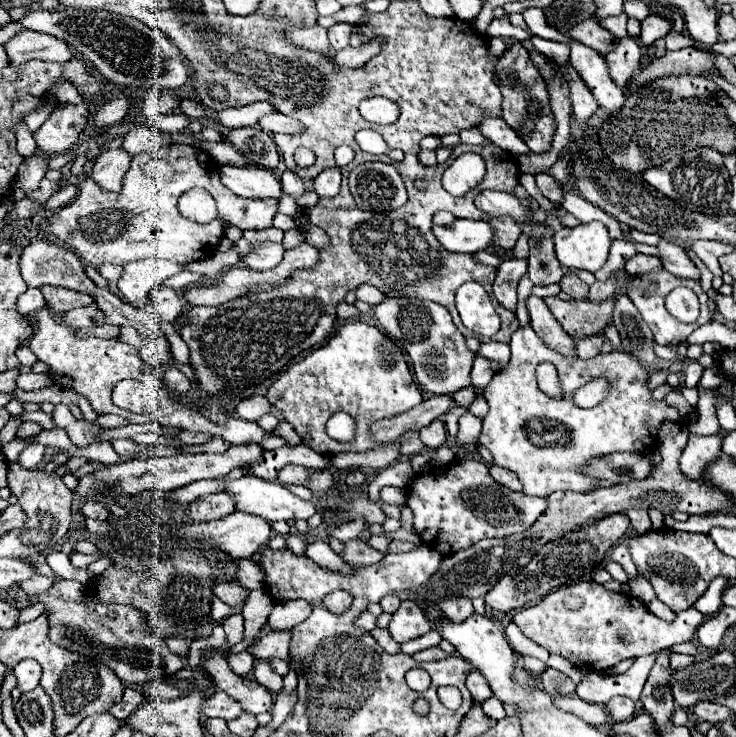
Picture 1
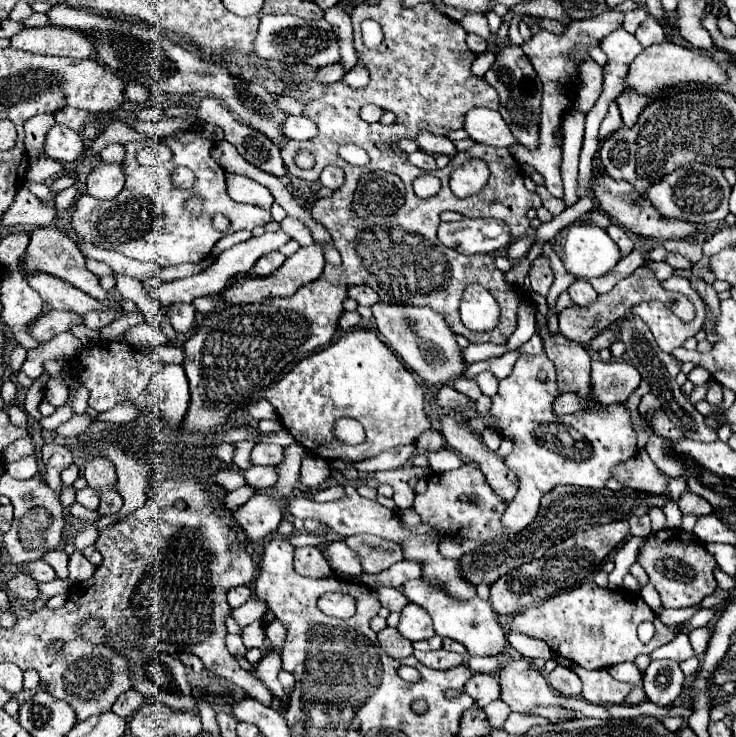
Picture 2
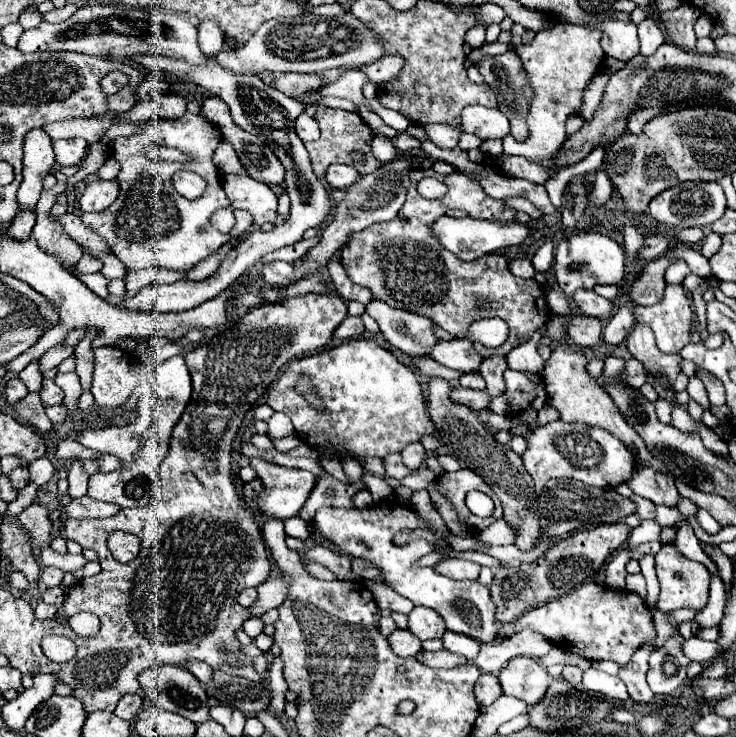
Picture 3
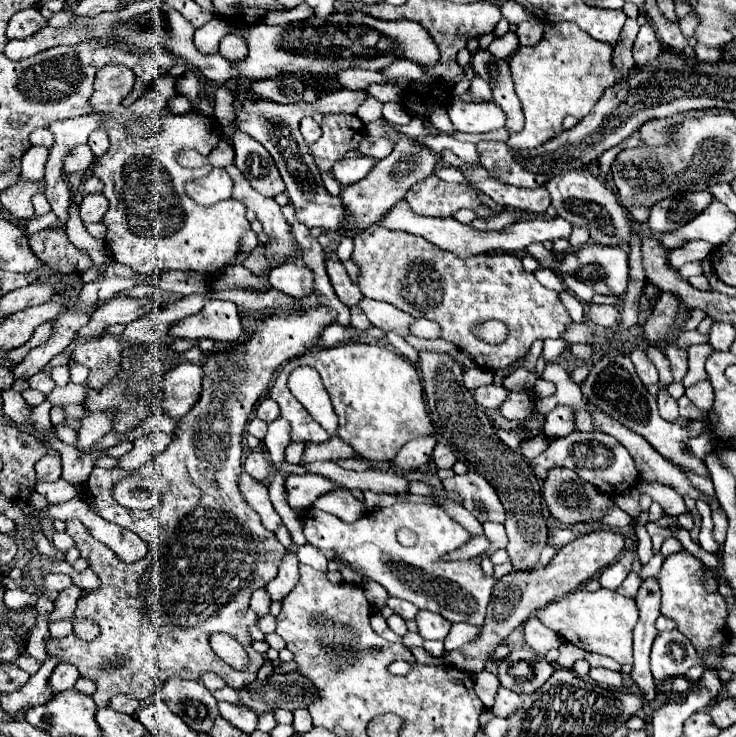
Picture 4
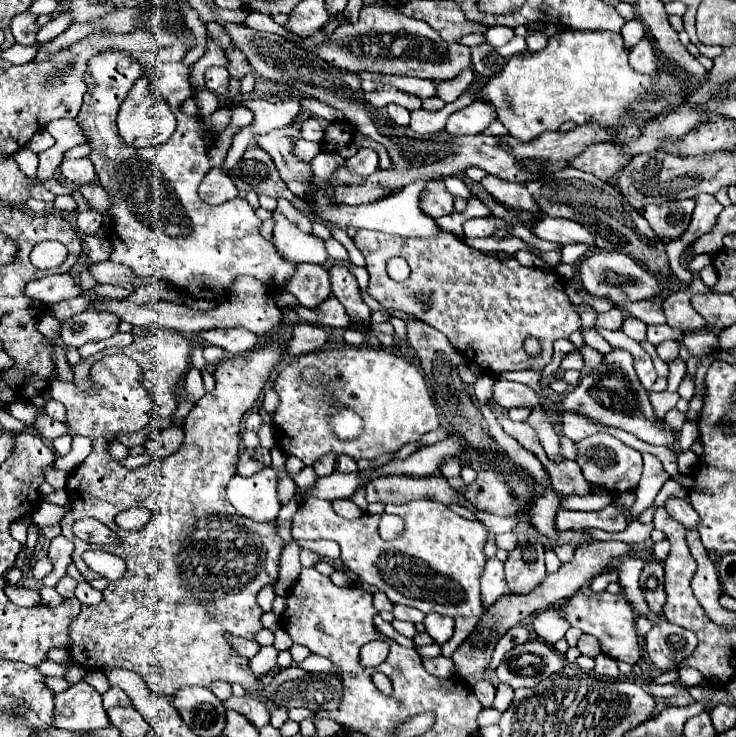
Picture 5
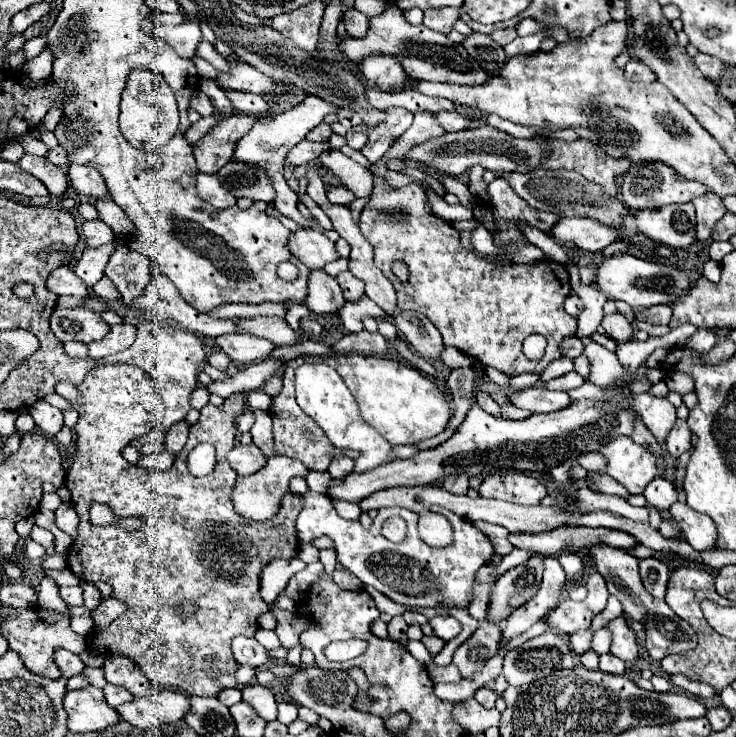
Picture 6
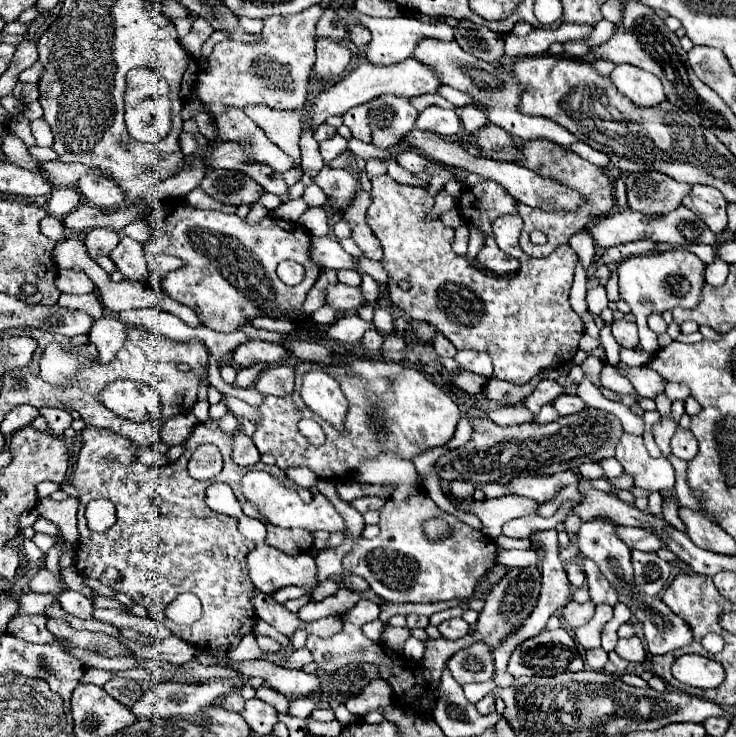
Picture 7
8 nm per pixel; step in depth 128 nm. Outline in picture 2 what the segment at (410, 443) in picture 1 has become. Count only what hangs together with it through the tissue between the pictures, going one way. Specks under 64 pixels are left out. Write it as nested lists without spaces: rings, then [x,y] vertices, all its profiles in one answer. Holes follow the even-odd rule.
[[[410,444],[410,446],[400,446],[400,448],[394,448],[394,450],[382,452],[382,454],[376,456],[376,458],[364,460],[364,462],[360,462],[358,466],[360,466],[362,472],[396,470],[396,468],[402,468],[414,454],[416,454],[416,446],[414,446],[414,444]]]

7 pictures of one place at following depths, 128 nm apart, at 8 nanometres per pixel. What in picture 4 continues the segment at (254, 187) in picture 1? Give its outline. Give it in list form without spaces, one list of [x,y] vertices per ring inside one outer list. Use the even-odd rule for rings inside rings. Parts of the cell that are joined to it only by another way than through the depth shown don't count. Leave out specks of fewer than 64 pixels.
[[[228,166],[226,172],[230,174],[230,178],[232,178],[232,182],[234,182],[232,198],[238,200],[238,202],[242,202],[246,208],[254,210],[256,218],[258,218],[260,224],[264,226],[264,232],[270,236],[270,244],[260,246],[260,248],[254,248],[254,250],[248,254],[248,258],[242,262],[242,266],[248,268],[250,272],[258,274],[258,276],[264,276],[264,274],[268,274],[276,264],[282,264],[282,262],[286,262],[286,260],[290,260],[290,258],[296,258],[296,256],[298,256],[296,240],[292,240],[292,230],[288,228],[288,222],[284,220],[284,216],[282,216],[282,212],[280,212],[280,206],[274,202],[274,198],[268,198],[268,196],[256,192],[256,190],[250,186],[250,182],[244,178],[244,174],[242,174],[236,166]]]

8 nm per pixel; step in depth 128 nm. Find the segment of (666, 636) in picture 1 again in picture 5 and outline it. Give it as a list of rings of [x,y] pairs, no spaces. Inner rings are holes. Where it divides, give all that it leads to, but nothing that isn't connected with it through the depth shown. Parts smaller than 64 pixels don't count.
[[[576,592],[572,598],[568,598],[560,606],[562,618],[572,626],[582,630],[584,634],[594,636],[600,646],[602,654],[614,658],[614,660],[624,660],[628,664],[636,664],[640,658],[640,648],[638,648],[638,632],[636,632],[636,614],[630,606],[630,602],[622,594],[610,594],[610,592],[600,592],[600,594],[582,594]]]

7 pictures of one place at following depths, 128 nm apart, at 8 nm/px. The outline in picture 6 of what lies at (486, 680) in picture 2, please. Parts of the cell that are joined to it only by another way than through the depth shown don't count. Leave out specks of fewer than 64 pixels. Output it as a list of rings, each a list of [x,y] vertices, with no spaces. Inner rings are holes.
[[[484,686],[484,688],[476,690],[474,700],[478,700],[478,702],[480,702],[484,708],[494,708],[494,702],[496,702],[496,692]]]

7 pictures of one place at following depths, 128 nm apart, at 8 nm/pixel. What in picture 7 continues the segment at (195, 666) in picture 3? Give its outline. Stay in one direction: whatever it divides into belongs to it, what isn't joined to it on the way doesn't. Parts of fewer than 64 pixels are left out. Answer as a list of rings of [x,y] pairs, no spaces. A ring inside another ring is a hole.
[[[230,692],[228,696],[224,696],[220,700],[220,704],[226,708],[226,710],[232,710],[232,712],[240,712],[240,708],[244,708],[244,698],[240,692]]]

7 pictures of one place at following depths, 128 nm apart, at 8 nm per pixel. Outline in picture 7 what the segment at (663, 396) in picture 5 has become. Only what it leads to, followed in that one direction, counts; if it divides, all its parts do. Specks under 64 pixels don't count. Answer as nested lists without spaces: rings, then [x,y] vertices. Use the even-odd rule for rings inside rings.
[[[660,418],[654,426],[652,426],[652,434],[654,434],[654,440],[658,444],[658,448],[662,450],[664,456],[670,454],[670,438],[674,436],[678,424],[672,420],[672,418]]]

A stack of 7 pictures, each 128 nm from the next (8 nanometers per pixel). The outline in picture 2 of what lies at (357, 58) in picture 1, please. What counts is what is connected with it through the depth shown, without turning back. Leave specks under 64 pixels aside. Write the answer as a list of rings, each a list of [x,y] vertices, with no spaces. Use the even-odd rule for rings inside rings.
[[[336,62],[336,64],[328,64],[328,66],[320,68],[318,70],[318,80],[320,82],[326,82],[326,84],[328,82],[338,82],[338,80],[344,78],[344,74],[346,74],[344,66],[340,62]]]

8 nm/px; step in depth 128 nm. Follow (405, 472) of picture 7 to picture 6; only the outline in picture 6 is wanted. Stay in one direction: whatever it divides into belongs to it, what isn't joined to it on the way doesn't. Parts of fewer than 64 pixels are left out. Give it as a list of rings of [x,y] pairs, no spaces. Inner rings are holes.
[[[302,364],[296,368],[296,400],[298,406],[316,420],[316,424],[324,430],[330,442],[338,448],[354,448],[362,450],[362,456],[355,460],[354,472],[366,472],[380,464],[392,462],[392,446],[372,428],[368,426],[358,410],[354,396],[348,392],[340,374],[328,364]],[[306,492],[302,496],[302,512],[296,518],[296,532],[300,538],[300,544],[312,542],[314,538],[328,536],[336,544],[336,554],[340,564],[350,570],[362,584],[370,584],[376,590],[380,590],[390,600],[412,606],[412,608],[426,608],[426,606],[438,606],[444,604],[448,608],[466,608],[468,606],[468,594],[472,590],[474,576],[480,566],[484,566],[492,554],[494,548],[490,540],[468,520],[456,516],[454,512],[432,506],[430,508],[436,514],[442,514],[450,520],[454,530],[454,540],[446,548],[432,548],[426,542],[420,540],[416,522],[418,514],[406,508],[380,508],[378,516],[374,518],[372,526],[366,530],[356,520],[344,520],[336,514],[332,502],[328,498],[322,498],[318,492]],[[390,516],[400,516],[408,524],[408,536],[400,544],[392,544],[380,534],[382,522]]]

